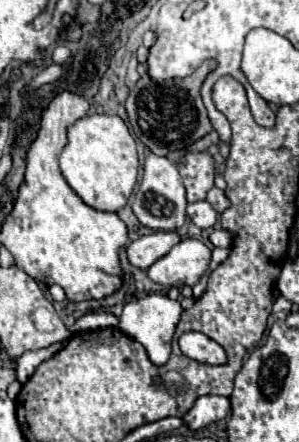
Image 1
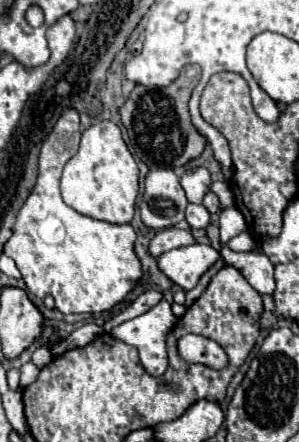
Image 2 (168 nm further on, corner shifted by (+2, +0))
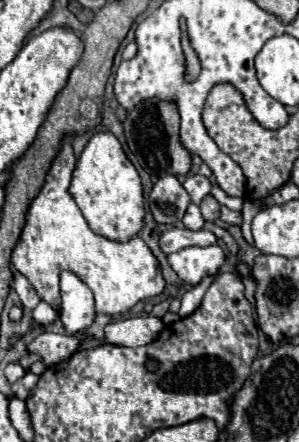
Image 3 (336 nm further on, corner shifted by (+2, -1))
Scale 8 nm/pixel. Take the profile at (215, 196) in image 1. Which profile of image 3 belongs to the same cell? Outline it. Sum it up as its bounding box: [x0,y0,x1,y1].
[200,195,220,221]

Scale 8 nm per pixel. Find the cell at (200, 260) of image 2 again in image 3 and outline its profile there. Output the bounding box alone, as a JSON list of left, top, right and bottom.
[168,245,226,285]

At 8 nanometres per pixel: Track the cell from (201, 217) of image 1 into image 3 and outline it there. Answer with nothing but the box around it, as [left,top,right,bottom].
[182,203,204,231]

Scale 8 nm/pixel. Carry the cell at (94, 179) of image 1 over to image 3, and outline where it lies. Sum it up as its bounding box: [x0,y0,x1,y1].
[68,131,144,241]

